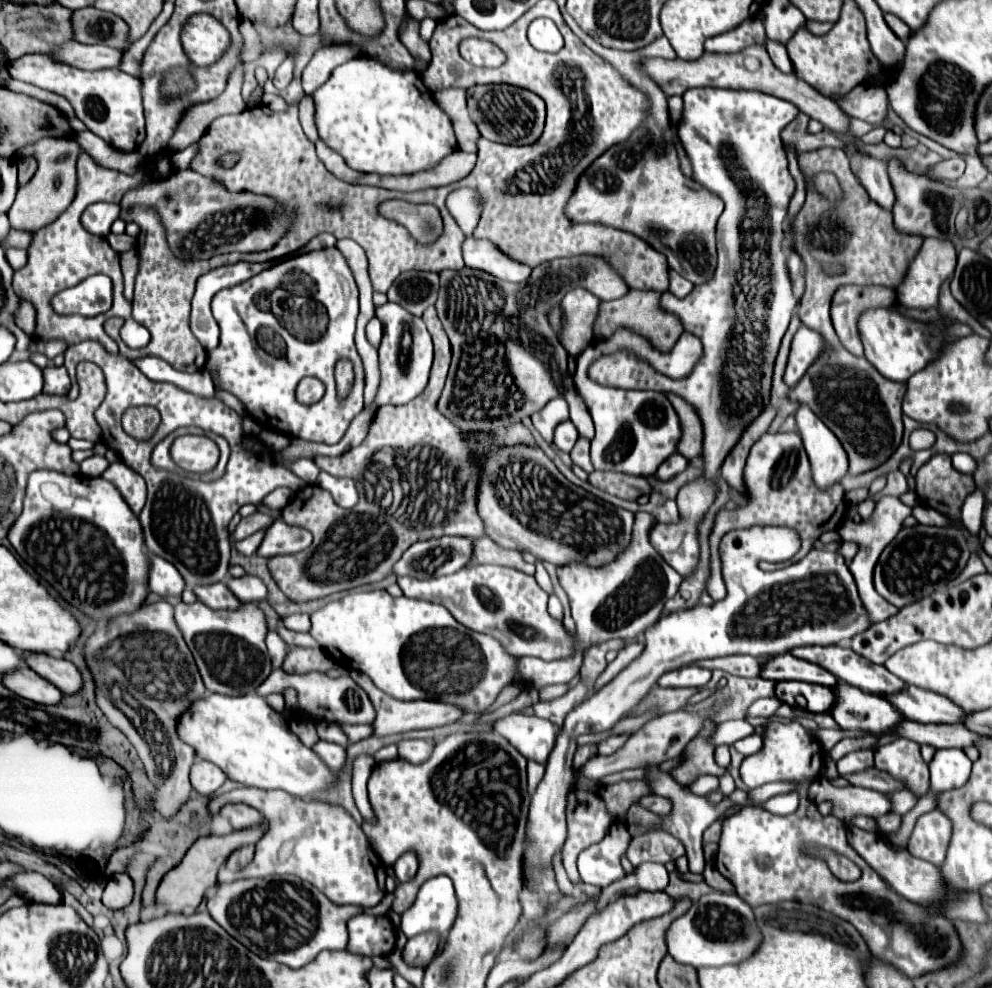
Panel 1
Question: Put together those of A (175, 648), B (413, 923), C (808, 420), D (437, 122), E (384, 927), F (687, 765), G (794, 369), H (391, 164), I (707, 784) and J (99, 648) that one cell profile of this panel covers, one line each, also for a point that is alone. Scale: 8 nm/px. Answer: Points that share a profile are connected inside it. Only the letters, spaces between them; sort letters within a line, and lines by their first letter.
A J
B
C
D H
E
F
G
I

